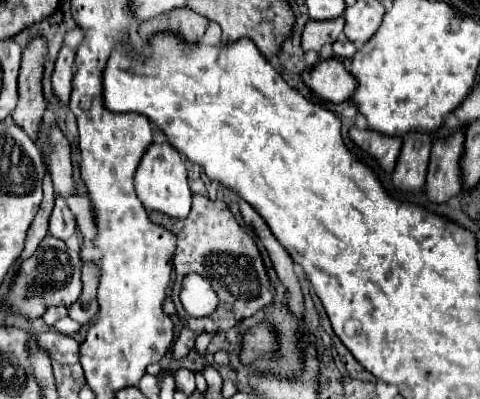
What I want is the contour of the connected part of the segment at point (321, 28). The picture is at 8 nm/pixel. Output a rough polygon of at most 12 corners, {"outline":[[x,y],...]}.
{"outline":[[344,18],[310,20],[302,32],[302,48],[320,52],[342,34]]}

